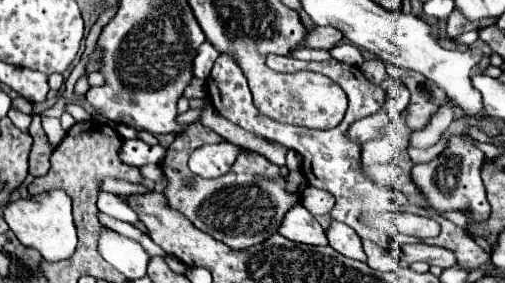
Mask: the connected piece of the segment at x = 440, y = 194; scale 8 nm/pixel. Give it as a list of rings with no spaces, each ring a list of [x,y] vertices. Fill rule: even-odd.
[[[451,138],[447,150],[439,154],[433,162],[427,164],[415,164],[411,170],[411,180],[427,200],[427,204],[437,212],[451,212],[451,210],[463,210],[471,214],[471,220],[475,224],[489,220],[489,202],[485,196],[485,186],[479,178],[479,168],[483,166],[485,154],[477,150],[473,144],[463,142],[459,138]]]

